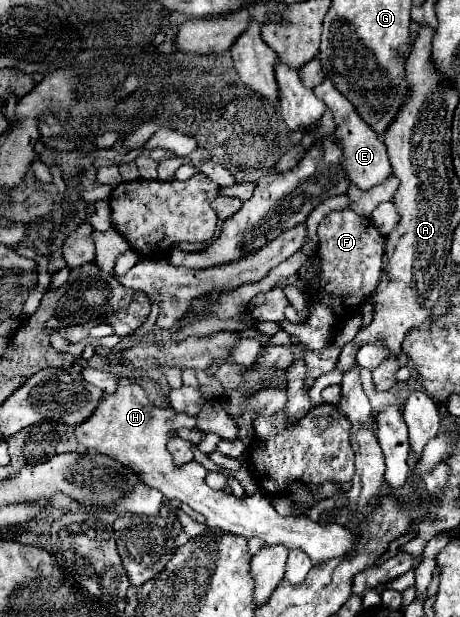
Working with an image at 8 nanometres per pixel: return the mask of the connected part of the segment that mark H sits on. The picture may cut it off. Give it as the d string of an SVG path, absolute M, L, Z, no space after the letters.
M121 375L117 391L113 395L105 395L95 413L83 425L75 427L75 437L87 451L107 455L131 469L143 483L159 489L167 501L177 499L205 515L209 527L219 527L243 537L259 537L267 545L283 543L289 549L299 547L311 557L313 563L325 563L327 559L341 557L351 551L355 537L349 529L337 523L321 525L307 517L283 517L273 509L263 489L247 499L227 495L225 491L213 491L205 483L207 469L197 461L175 467L171 453L165 447L169 431L175 427L195 427L195 417L177 413L173 409L155 407L135 381L131 381L127 375Z

